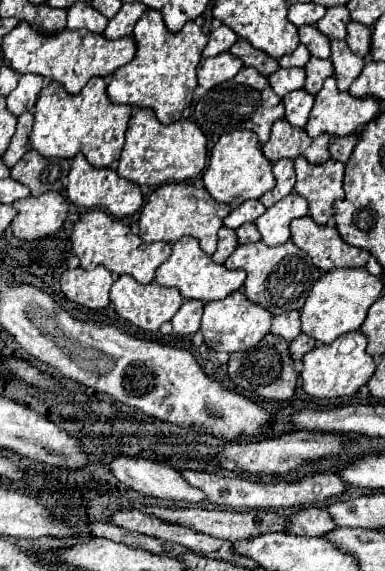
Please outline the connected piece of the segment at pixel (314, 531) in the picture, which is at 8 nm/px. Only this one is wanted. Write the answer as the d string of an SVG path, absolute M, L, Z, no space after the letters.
M308 507L308 509L296 509L288 515L288 527L286 531L292 535L310 535L310 537L322 537L324 533L332 531L336 523L332 523L330 515L320 507Z

